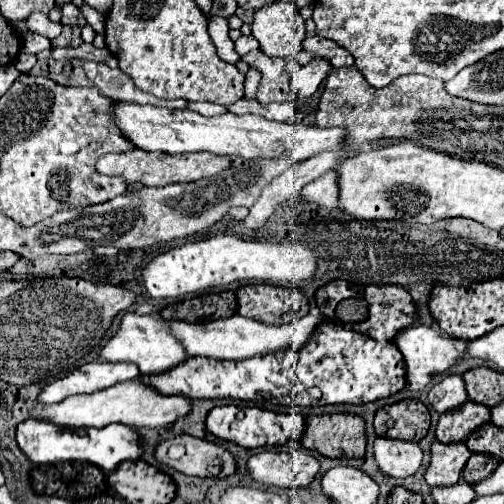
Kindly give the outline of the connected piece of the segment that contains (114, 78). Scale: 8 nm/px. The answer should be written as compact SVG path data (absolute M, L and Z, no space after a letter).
M85 61L83 69L85 69L85 75L93 81L93 85L99 87L99 93L103 93L103 97L109 97L113 101L149 103L149 105L159 105L159 107L169 107L169 109L185 109L187 107L185 99L165 101L159 97L151 97L151 93L143 93L141 89L137 89L133 85L133 81L121 69L111 69L105 63Z

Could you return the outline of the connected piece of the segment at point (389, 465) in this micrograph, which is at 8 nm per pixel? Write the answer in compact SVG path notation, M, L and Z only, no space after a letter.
M379 437L373 445L375 459L379 469L397 479L405 479L417 473L423 461L423 451L417 443L405 443L399 439L383 439Z

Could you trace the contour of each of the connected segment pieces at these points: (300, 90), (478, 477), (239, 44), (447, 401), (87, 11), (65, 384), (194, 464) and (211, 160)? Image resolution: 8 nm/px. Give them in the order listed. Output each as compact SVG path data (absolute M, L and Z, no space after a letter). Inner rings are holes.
M315 59L315 61L311 61L309 65L301 67L301 69L291 77L291 87L295 89L295 93L297 93L301 99L311 97L311 95L317 91L317 87L321 85L321 81L327 77L329 69L331 69L329 61L325 61L325 59Z
M471 455L471 459L467 461L465 469L463 469L463 479L469 481L469 485L475 485L477 481L483 481L487 479L495 467L499 465L499 459L497 457L489 457L489 455Z
M241 35L237 41L235 41L235 51L243 57L247 51L253 51L259 47L259 41L255 41L255 37L245 37Z
M449 375L429 391L429 403L437 413L449 413L459 409L467 401L465 381L459 375Z
M85 3L80 7L80 10L95 32L103 33L105 31L105 15Z
M93 361L79 369L75 369L71 375L49 383L41 395L41 403L59 403L65 397L71 395L89 395L101 389L107 389L111 385L135 379L139 375L137 365L127 363L109 363L109 361Z
M179 435L175 439L163 441L157 447L155 457L175 471L193 477L229 477L237 471L237 463L227 449L191 435ZM169 445L183 445L185 455L181 459L171 459Z
M133 149L127 153L107 153L97 161L97 171L103 175L119 175L129 185L169 185L169 183L189 183L203 177L211 177L231 163L229 157L219 157L213 153L183 153L183 155L167 155L167 153L147 153L141 149Z

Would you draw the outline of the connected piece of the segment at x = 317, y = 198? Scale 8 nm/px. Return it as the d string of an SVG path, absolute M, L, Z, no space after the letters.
M327 171L323 177L305 185L301 195L307 201L313 201L321 207L335 209L335 207L339 207L339 185L337 185L337 181L339 181L337 171Z

